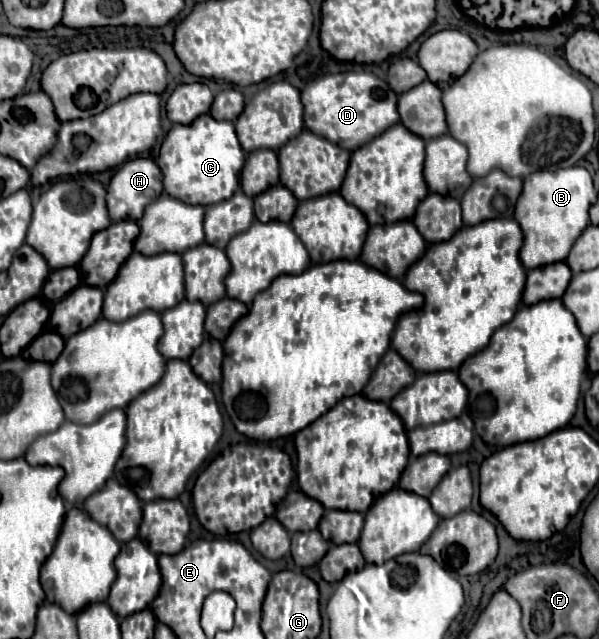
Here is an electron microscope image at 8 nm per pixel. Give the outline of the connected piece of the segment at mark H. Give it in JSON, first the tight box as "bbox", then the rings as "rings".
{"bbox":[107,158,163,222],"rings":[[[149,158],[125,162],[111,178],[107,188],[107,206],[113,222],[139,220],[143,208],[163,192],[161,170]]]}

